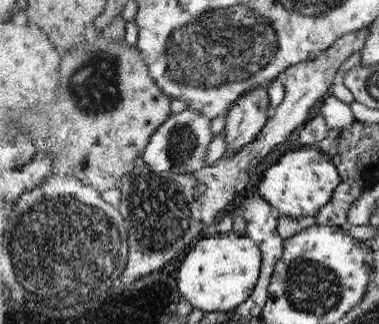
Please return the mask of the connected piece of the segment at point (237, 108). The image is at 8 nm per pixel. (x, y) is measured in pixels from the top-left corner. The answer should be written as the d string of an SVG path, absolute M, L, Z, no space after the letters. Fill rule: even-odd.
M256 87L245 94L240 102L233 104L224 130L228 135L229 147L223 158L237 155L242 147L258 137L270 115L270 109L267 87Z

